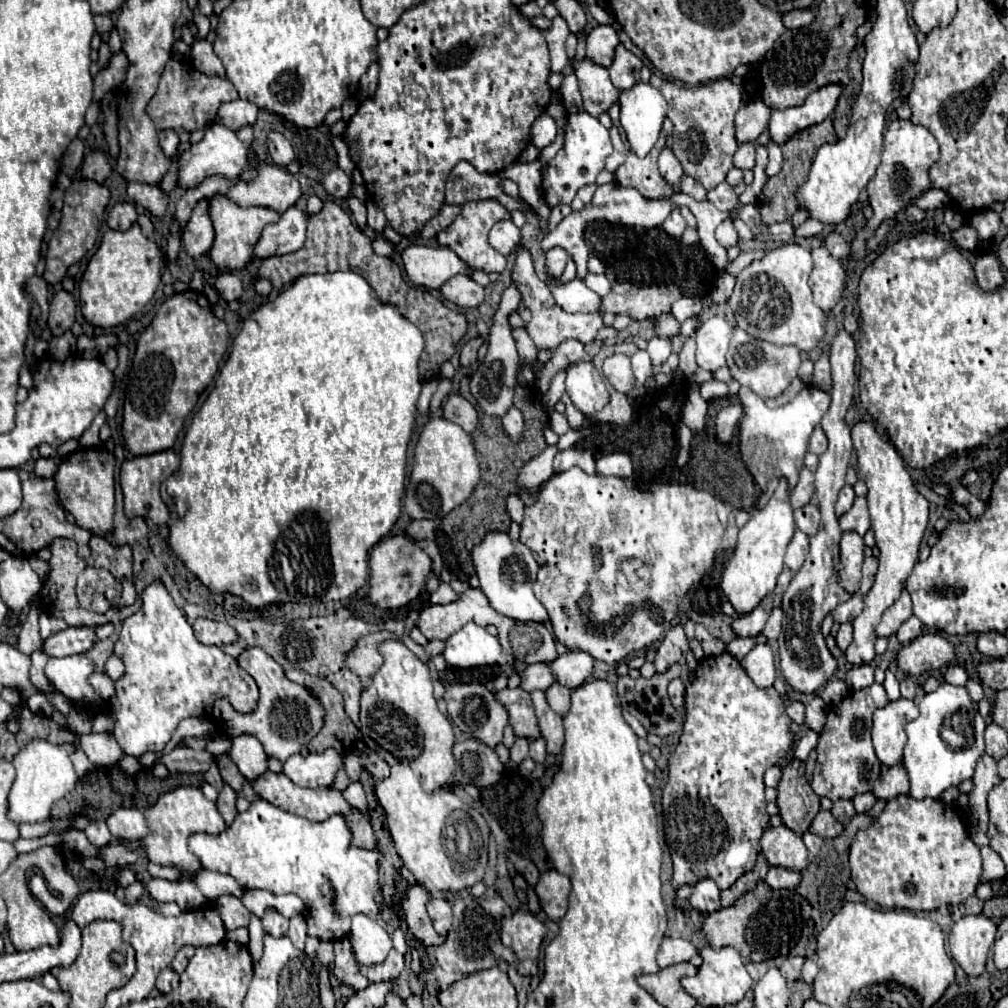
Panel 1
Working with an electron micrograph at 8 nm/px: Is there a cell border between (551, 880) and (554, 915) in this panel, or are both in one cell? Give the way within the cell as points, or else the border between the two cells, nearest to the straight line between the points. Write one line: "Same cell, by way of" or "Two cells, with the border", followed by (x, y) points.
Same cell, by way of (554, 898)

